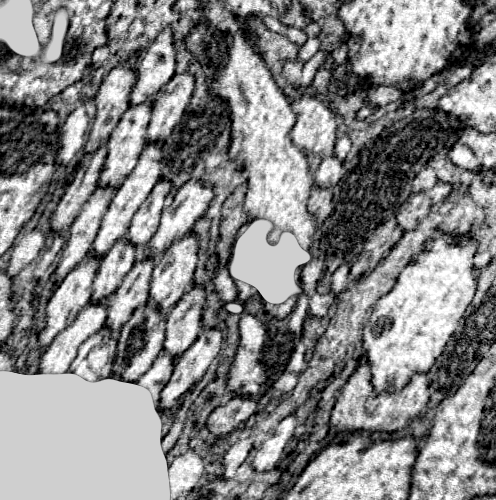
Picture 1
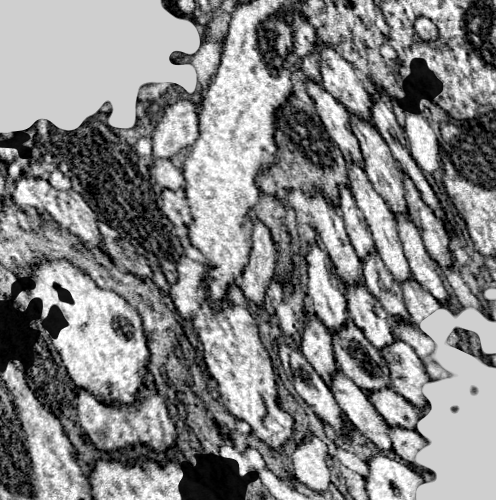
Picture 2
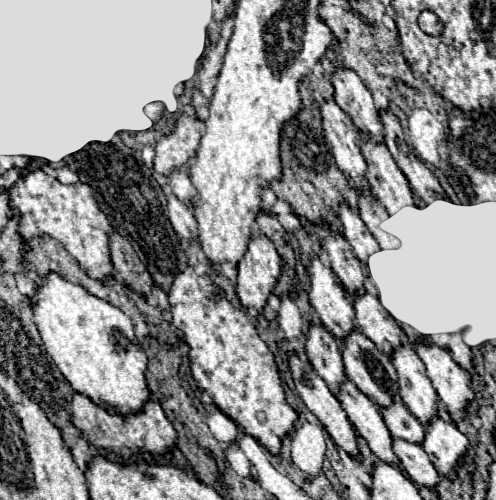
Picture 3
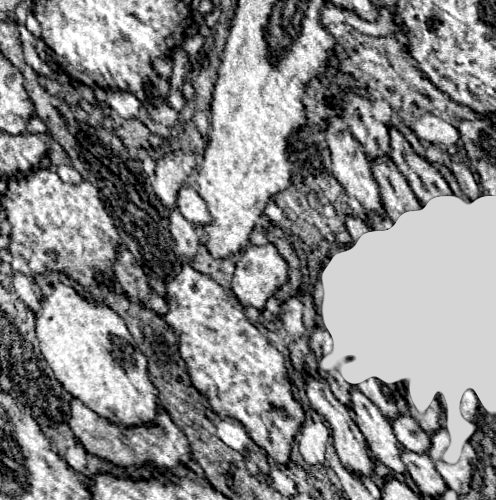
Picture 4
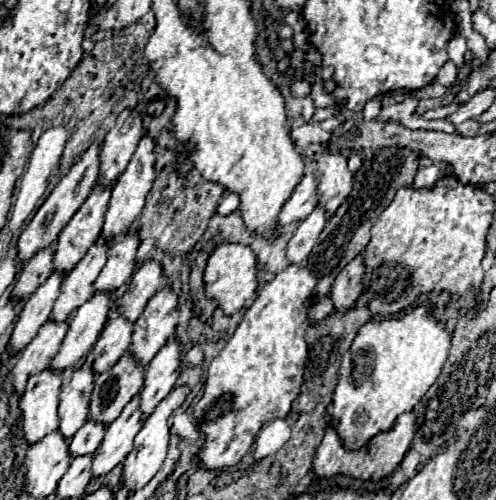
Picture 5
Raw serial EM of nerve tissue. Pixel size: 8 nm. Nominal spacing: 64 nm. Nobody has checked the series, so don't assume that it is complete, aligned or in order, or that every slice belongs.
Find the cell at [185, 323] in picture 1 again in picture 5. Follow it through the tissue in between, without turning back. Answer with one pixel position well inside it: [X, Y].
[160, 375]

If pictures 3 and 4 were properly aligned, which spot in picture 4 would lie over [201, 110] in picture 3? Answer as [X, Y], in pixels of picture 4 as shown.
[202, 115]

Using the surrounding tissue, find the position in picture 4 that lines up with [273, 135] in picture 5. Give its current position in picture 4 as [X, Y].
[225, 145]

